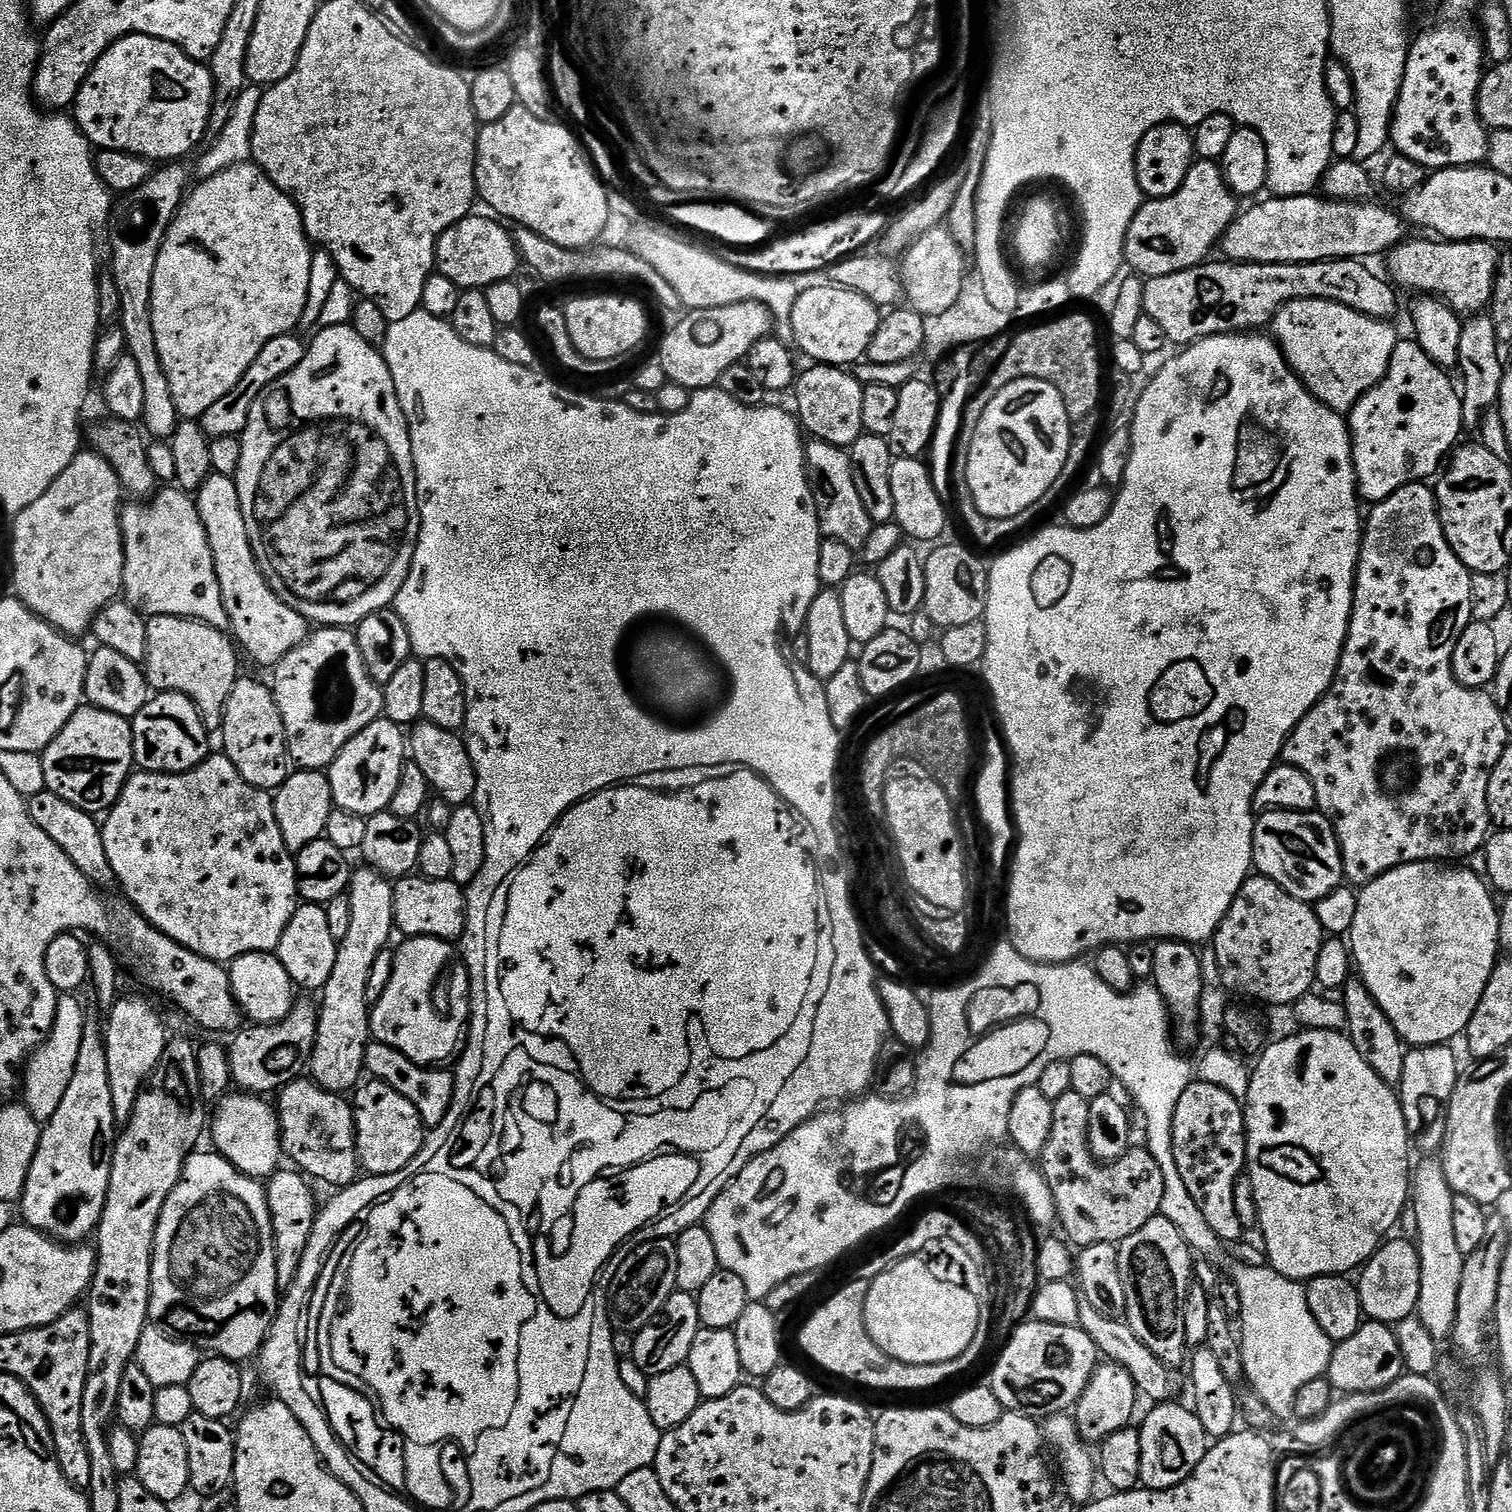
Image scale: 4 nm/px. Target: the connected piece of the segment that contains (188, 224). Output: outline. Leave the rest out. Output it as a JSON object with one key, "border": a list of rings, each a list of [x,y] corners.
{"border":[[[255,162],[235,164],[218,174],[201,179],[189,191],[185,201],[176,211],[172,225],[164,236],[164,245],[158,254],[158,262],[154,266],[154,282],[152,283],[152,333],[157,343],[158,358],[161,359],[162,370],[169,383],[170,394],[173,395],[174,406],[185,421],[196,422],[201,416],[218,402],[225,394],[230,394],[234,386],[250,370],[250,362],[262,354],[262,346],[270,342],[270,338],[287,336],[301,327],[300,319],[306,310],[306,294],[310,290],[310,262],[314,251],[313,245],[304,232],[304,223],[300,207],[285,194],[281,188],[274,186],[272,179],[261,170]]]}

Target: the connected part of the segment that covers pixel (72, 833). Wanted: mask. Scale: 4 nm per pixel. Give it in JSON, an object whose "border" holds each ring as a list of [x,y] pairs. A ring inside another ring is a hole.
{"border":[[[47,790],[31,797],[27,805],[32,821],[69,856],[74,866],[78,866],[78,870],[82,870],[89,884],[100,890],[116,884],[116,875],[106,858],[106,846],[102,842],[102,828],[93,813],[78,810],[78,806],[70,806],[66,798],[58,798],[58,794]]]}

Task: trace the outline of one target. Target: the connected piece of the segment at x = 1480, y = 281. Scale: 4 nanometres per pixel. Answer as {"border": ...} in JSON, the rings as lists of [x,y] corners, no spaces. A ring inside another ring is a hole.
{"border":[[[1409,239],[1387,253],[1387,275],[1391,283],[1400,290],[1410,288],[1416,290],[1414,292],[1442,299],[1459,314],[1481,313],[1492,301],[1499,249],[1489,241],[1424,239],[1428,240]]]}

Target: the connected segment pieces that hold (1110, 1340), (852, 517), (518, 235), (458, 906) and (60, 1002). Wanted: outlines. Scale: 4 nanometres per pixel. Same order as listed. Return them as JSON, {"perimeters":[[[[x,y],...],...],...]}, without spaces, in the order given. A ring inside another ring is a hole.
{"perimeters":[[[[1081,1299],[1080,1322],[1078,1325],[1094,1342],[1101,1357],[1105,1361],[1122,1366],[1136,1383],[1137,1393],[1141,1397],[1149,1396],[1152,1402],[1168,1402],[1173,1399],[1176,1392],[1176,1376],[1171,1367],[1158,1359],[1155,1354],[1134,1334],[1134,1330],[1127,1322],[1106,1318],[1090,1302]]],[[[813,439],[804,449],[804,458],[808,461],[808,480],[812,484],[821,533],[827,539],[842,542],[853,550],[863,550],[872,536],[874,525],[870,514],[866,514],[866,506],[862,506],[858,486],[854,486],[851,455],[838,445]]],[[[517,227],[514,232],[514,241],[516,251],[520,253],[523,267],[525,269],[528,267],[538,279],[548,284],[574,279],[582,280],[584,278],[616,277],[621,278],[621,280],[628,280],[632,275],[632,268],[636,268],[636,261],[638,261],[638,258],[632,252],[622,246],[616,248],[598,244],[584,251],[558,247],[552,242],[540,238],[538,234],[531,232],[529,228]]],[[[413,874],[395,881],[394,894],[395,931],[404,938],[429,936],[449,942],[459,941],[466,926],[465,889],[455,880],[425,880]]],[[[64,994],[57,999],[54,1026],[24,1065],[22,1102],[30,1114],[34,1114],[34,1118],[41,1122],[54,1118],[54,1110],[58,1110],[66,1089],[70,1087],[70,1078],[74,1078],[74,1065],[78,1062],[78,1049],[82,1046],[82,1030],[86,1019],[78,997],[76,994]]]]}

